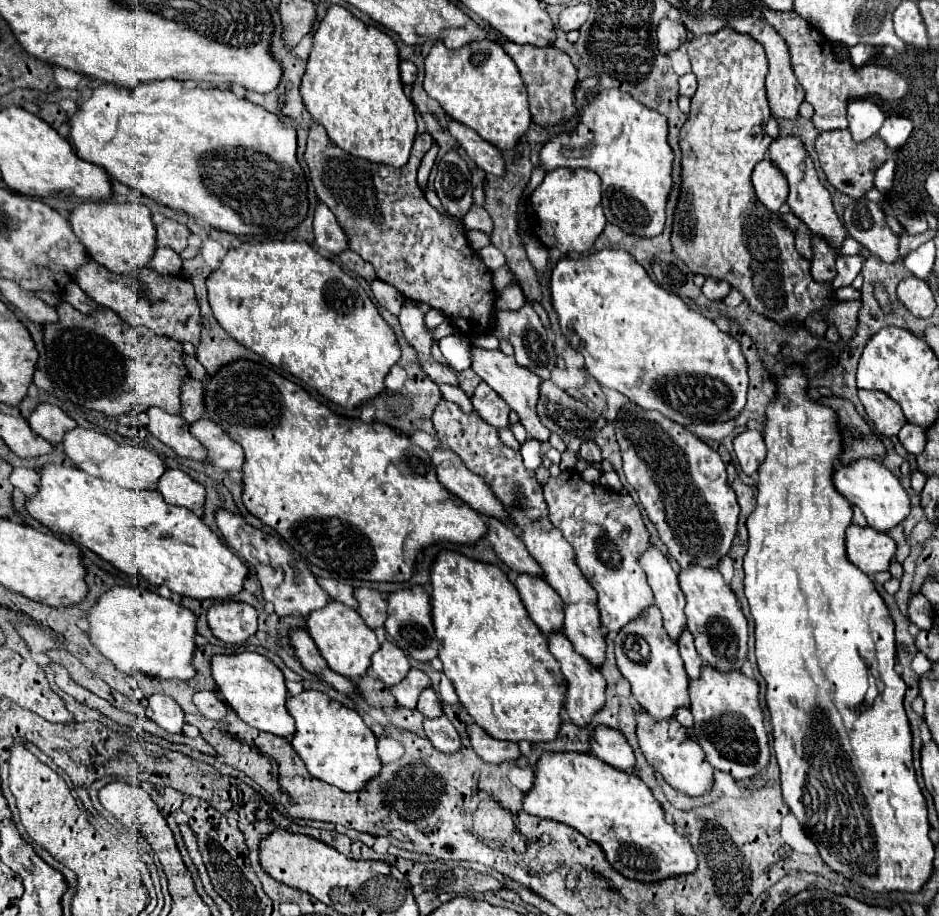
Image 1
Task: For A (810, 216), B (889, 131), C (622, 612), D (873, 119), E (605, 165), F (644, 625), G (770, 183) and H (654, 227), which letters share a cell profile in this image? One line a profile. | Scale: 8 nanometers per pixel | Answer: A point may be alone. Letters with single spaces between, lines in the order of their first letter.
A
B
C
D
E H
F
G

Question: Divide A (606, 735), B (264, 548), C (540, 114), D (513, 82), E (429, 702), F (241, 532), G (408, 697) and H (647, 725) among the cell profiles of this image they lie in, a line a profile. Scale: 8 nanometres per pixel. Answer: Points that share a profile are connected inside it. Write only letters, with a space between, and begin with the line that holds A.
A
B F
C
D
E
G
H

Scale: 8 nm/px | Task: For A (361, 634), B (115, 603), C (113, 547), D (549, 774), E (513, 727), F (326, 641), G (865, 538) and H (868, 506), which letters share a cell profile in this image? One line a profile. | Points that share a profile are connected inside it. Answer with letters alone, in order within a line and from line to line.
A F
B
C
D
E
G
H

